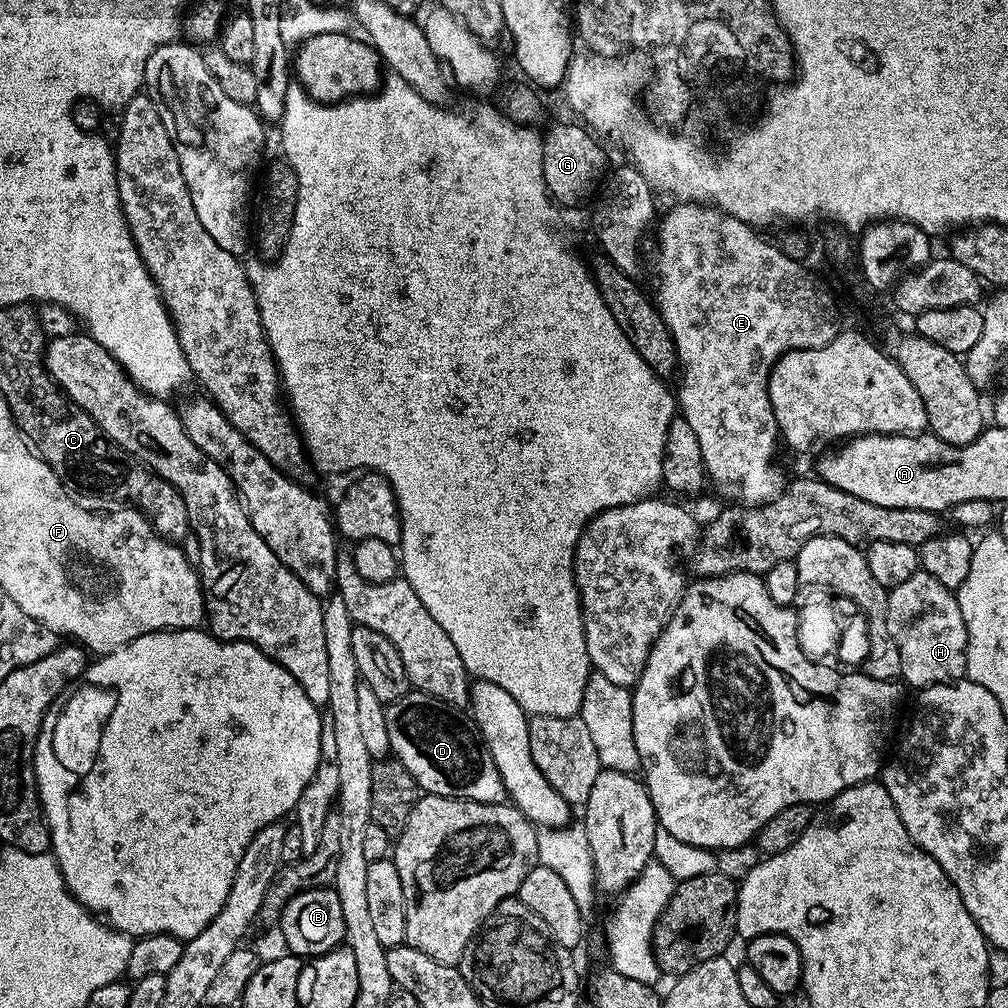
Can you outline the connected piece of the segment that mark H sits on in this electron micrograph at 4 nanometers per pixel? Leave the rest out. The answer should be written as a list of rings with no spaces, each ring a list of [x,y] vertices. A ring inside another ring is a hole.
[[[923,570],[910,574],[910,578],[902,582],[902,586],[889,591],[884,617],[888,636],[900,655],[900,676],[912,687],[912,690],[928,688],[931,684],[950,684],[965,675],[968,649],[966,622],[962,622],[962,610],[958,610],[955,591],[942,586],[938,578],[926,574]]]

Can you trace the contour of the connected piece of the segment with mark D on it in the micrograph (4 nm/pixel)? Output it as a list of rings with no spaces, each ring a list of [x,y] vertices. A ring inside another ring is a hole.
[[[410,690],[405,696],[399,696],[385,707],[386,730],[390,734],[390,749],[395,759],[410,770],[421,793],[430,796],[449,796],[455,800],[469,800],[483,804],[505,803],[506,793],[502,778],[497,774],[490,754],[484,749],[471,719],[461,709],[451,708],[438,698],[427,696],[424,692]]]

